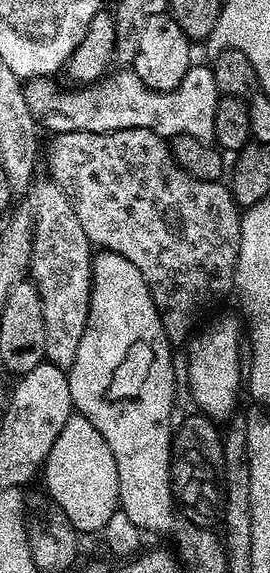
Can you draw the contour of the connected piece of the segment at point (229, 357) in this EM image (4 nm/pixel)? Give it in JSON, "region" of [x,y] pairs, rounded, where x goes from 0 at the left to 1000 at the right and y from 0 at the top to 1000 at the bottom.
{"region":[[[800,553],[756,576],[748,574],[689,602],[689,611],[696,609],[696,686],[711,691],[715,703],[726,705],[715,709],[737,719],[793,736],[830,738],[848,733],[841,728],[874,714],[889,679],[896,686],[896,644],[889,651],[896,560],[893,555],[885,560],[874,553]]]}

